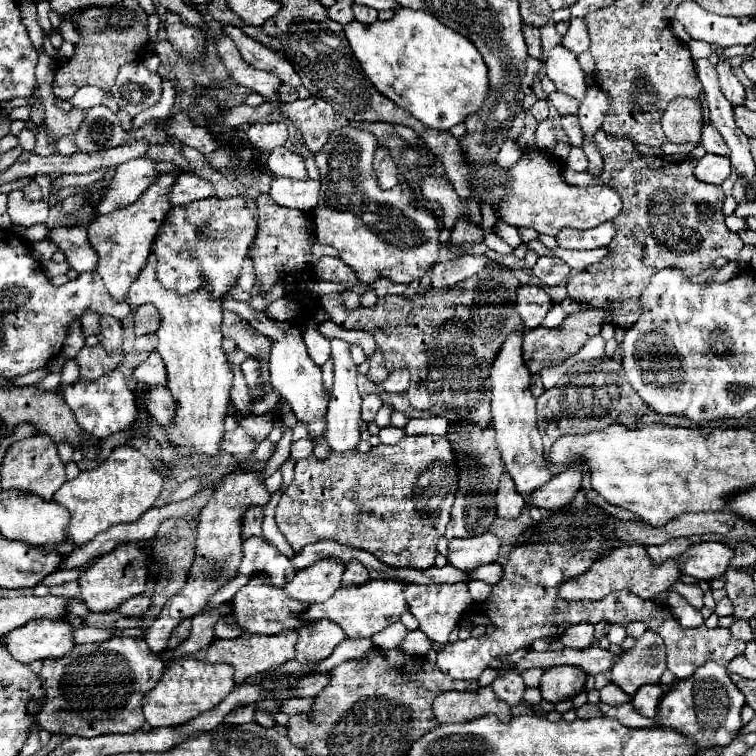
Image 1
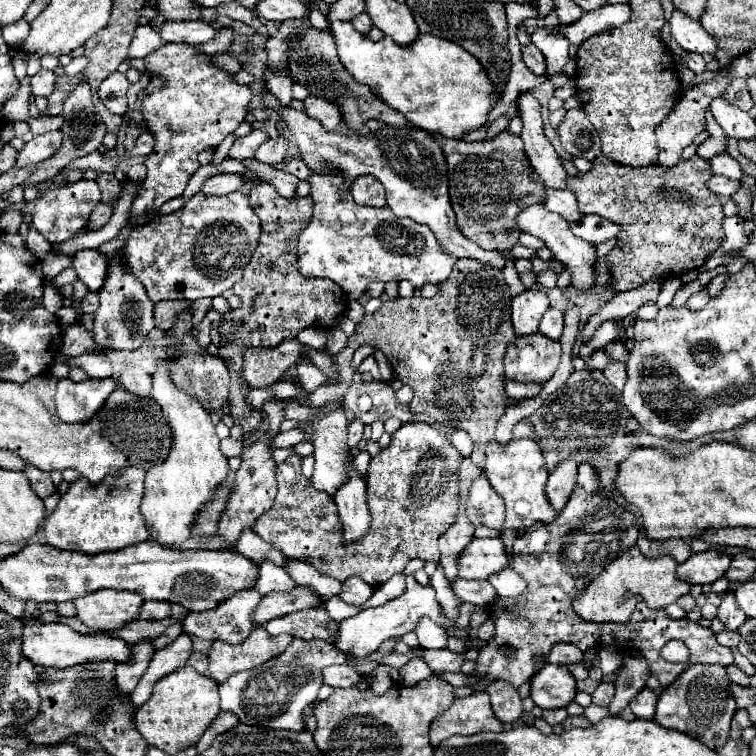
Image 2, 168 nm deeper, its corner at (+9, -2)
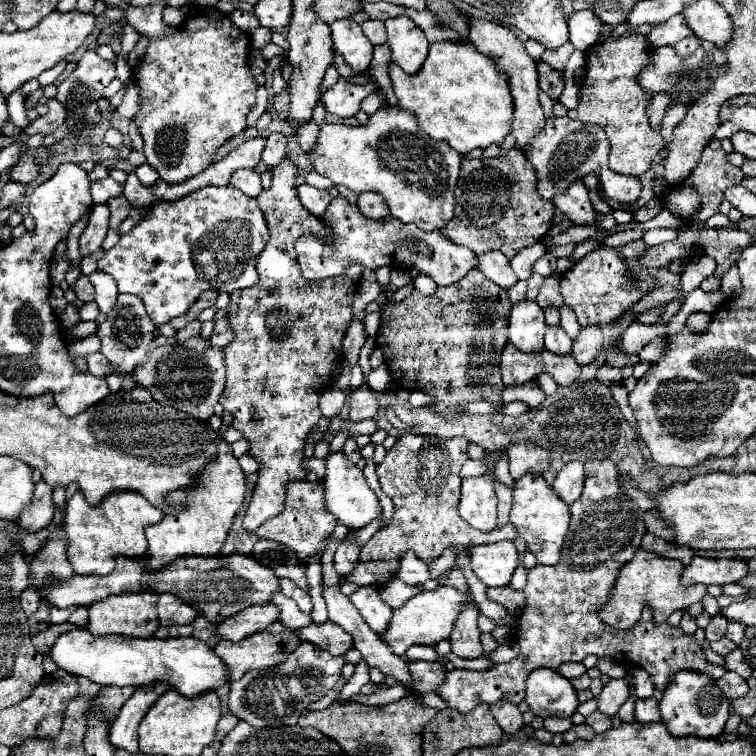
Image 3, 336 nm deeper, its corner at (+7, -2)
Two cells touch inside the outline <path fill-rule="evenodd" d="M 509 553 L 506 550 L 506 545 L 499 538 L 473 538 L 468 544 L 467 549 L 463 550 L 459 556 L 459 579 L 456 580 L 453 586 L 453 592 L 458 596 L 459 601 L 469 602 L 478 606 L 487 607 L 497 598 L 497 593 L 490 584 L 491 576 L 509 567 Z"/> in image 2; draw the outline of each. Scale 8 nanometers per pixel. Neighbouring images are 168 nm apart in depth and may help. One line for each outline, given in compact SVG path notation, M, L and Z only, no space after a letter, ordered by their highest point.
M473 538L459 556L459 578L486 580L509 567L509 553L499 538Z
M459 578L453 586L453 592L458 596L461 603L469 602L482 607L487 607L497 598L494 586L490 584L490 581L486 580L465 580Z

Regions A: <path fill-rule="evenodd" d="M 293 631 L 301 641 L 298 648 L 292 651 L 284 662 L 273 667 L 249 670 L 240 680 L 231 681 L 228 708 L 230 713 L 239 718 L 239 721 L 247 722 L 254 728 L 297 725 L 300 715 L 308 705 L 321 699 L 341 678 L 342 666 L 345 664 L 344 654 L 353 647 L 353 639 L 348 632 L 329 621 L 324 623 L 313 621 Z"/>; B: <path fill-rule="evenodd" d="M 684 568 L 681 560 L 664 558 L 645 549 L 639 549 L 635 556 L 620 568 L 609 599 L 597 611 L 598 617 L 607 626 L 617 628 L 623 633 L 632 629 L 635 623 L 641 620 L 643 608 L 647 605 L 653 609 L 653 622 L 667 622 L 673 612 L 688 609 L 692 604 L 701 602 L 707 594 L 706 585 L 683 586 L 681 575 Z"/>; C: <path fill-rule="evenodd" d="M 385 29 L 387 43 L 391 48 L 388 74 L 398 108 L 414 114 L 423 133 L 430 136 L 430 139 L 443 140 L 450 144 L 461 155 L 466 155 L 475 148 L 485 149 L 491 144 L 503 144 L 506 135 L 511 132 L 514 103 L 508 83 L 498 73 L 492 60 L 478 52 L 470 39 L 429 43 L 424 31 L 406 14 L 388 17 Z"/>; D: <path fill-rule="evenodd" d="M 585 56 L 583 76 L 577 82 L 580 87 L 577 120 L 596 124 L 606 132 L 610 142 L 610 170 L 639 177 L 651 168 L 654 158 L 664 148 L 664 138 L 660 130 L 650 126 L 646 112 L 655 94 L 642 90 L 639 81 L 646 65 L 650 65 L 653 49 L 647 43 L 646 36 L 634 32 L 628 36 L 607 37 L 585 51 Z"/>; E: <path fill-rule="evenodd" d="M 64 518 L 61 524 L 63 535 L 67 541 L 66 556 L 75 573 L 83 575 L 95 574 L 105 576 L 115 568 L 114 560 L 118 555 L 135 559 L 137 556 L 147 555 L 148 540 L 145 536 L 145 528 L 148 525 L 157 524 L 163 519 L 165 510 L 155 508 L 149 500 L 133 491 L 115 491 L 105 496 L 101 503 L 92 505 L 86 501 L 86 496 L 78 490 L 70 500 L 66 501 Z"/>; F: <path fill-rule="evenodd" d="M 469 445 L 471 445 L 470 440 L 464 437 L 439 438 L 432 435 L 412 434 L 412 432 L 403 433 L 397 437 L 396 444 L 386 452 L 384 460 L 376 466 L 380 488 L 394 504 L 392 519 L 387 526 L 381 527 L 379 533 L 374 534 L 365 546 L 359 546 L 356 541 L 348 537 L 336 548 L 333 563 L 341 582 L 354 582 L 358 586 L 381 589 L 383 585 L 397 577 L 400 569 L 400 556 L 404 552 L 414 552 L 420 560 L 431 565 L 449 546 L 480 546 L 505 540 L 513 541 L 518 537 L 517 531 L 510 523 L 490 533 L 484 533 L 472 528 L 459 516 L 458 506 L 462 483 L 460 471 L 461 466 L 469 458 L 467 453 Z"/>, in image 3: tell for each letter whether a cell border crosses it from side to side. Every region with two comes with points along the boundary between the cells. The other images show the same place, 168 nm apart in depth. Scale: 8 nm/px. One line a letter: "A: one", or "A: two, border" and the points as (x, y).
A: two, border (301, 641), (309, 641), (332, 655), (343, 656)
B: one
C: two, border (429, 43), (427, 54), (415, 72), (406, 72), (394, 61), (391, 61)
D: one
E: one
F: two, border (361, 547), (357, 560), (352, 570), (344, 578), (345, 580)

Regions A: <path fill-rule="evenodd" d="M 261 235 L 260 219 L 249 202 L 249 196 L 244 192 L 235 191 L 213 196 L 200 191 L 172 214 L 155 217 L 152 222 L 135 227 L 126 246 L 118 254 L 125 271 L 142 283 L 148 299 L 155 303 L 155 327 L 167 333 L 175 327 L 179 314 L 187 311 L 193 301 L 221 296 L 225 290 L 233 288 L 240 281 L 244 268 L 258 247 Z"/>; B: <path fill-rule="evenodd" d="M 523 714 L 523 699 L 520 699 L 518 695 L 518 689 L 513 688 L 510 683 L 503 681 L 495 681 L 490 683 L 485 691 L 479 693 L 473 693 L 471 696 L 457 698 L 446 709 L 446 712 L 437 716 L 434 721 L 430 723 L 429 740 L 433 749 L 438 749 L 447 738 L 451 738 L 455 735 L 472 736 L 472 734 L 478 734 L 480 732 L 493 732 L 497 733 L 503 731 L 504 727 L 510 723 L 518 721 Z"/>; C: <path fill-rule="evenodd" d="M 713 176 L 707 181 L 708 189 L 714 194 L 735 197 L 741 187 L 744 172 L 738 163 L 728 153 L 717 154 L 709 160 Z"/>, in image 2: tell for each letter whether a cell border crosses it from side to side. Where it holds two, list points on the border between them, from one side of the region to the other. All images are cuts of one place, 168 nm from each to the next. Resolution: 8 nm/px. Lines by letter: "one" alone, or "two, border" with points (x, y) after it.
A: two, border (192, 301), (190, 299), (177, 298), (161, 300), (155, 303)
B: two, border (485, 690), (489, 696), (493, 714), (506, 725)
C: two, border (713, 175), (725, 175), (729, 179), (739, 181)

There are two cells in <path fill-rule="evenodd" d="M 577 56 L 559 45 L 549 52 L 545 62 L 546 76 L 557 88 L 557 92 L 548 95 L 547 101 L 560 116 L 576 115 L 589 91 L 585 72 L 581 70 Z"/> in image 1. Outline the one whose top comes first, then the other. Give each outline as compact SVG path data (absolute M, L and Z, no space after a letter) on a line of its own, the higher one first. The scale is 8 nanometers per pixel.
M562 45L556 46L549 52L545 62L546 73L557 88L557 92L567 94L583 103L589 91L586 75L577 61L576 54L572 54Z
M560 92L549 94L547 101L557 109L560 116L567 114L576 115L577 112L579 112L579 106L581 105L579 100L575 100L575 98L571 98L570 96L567 96L567 94L561 94Z

